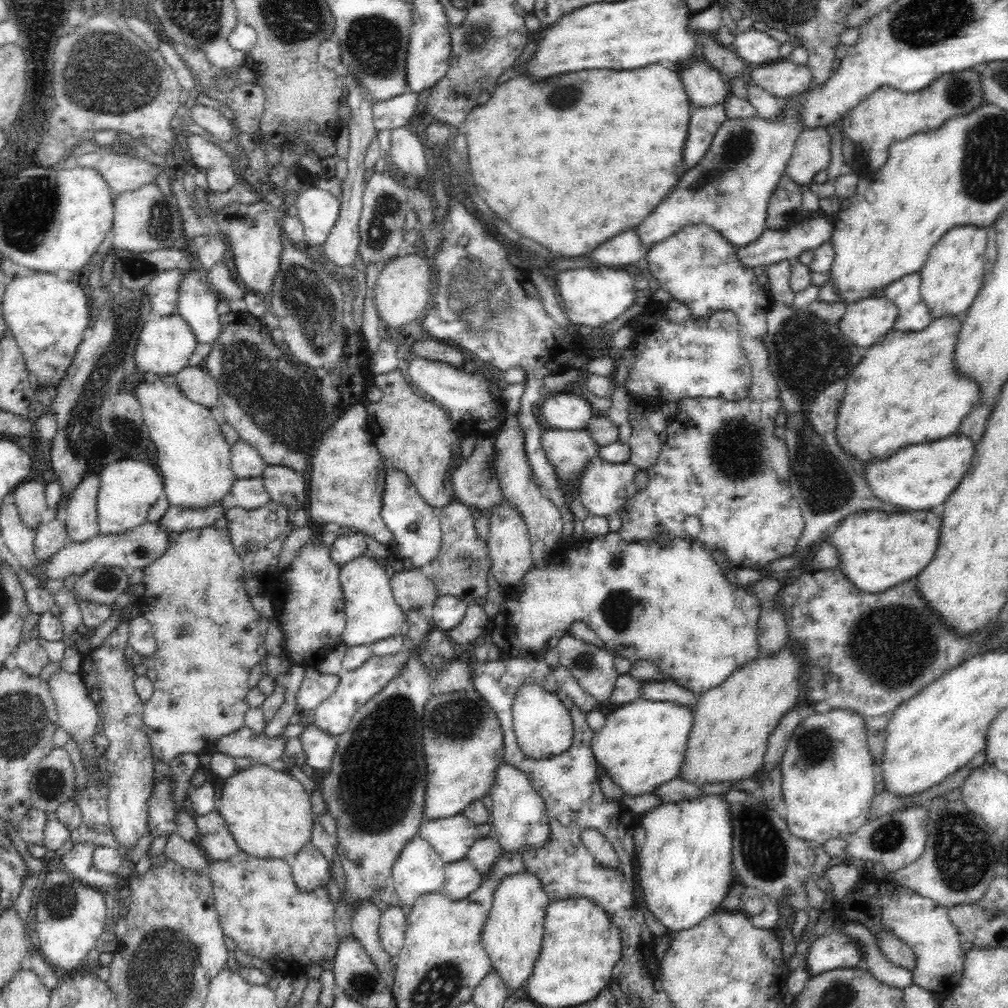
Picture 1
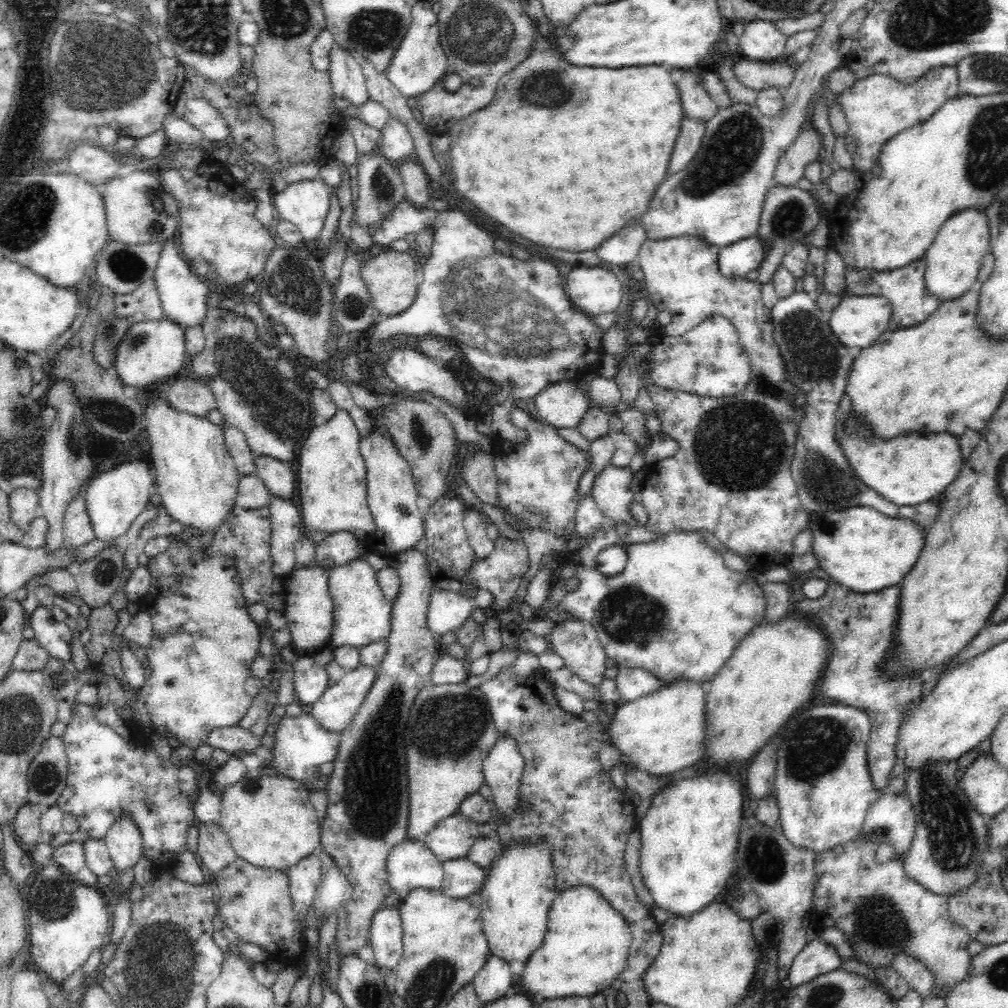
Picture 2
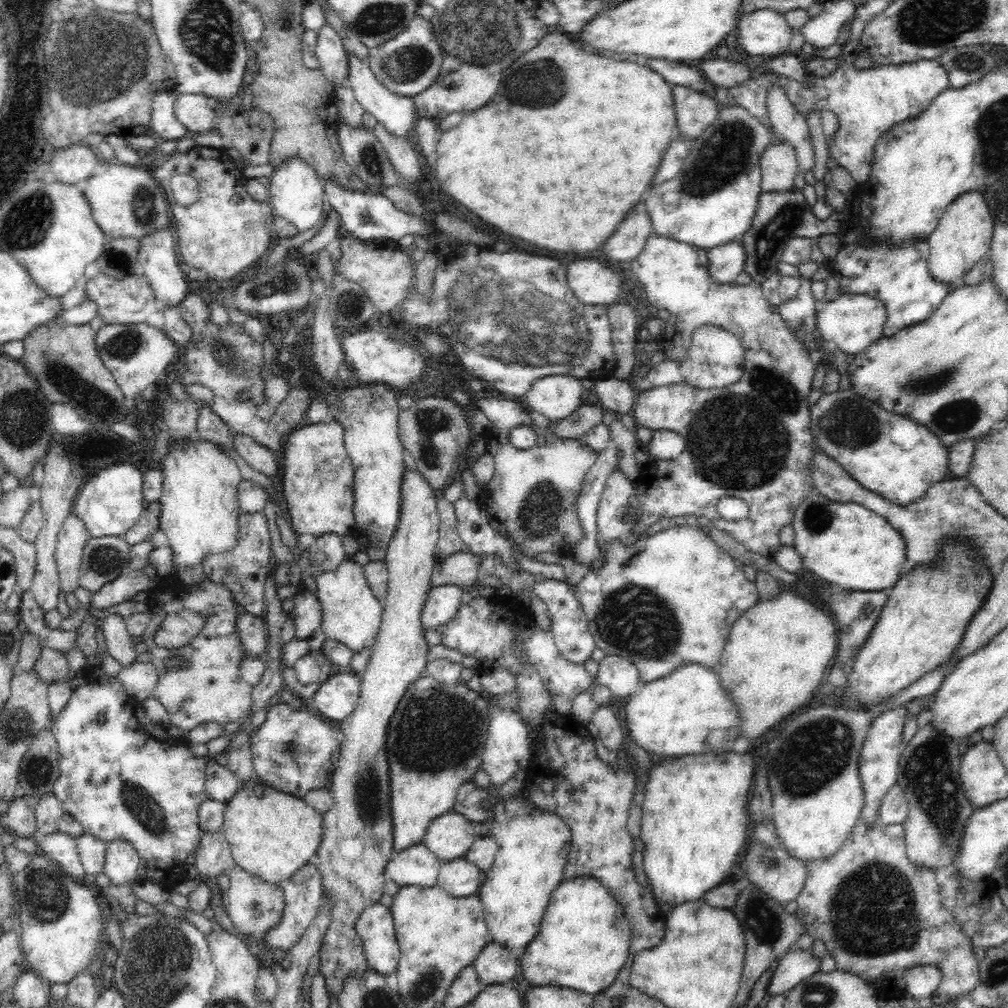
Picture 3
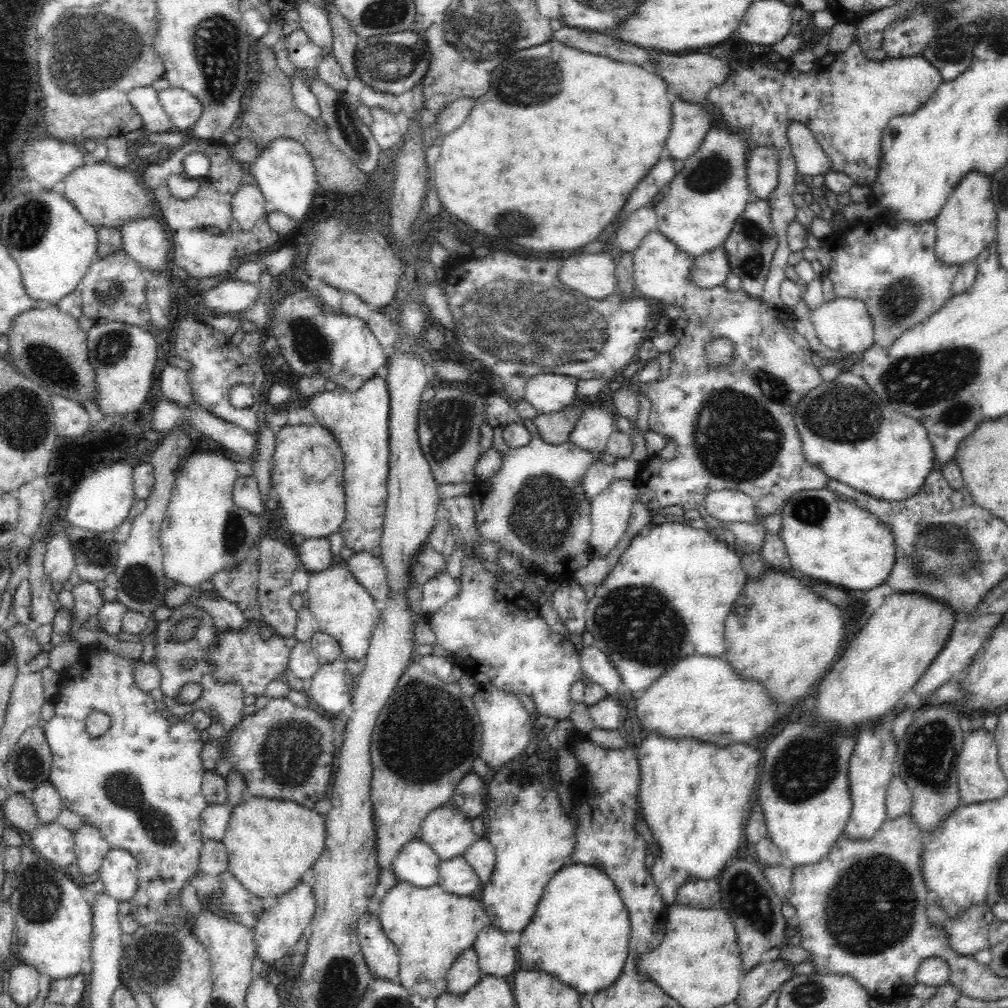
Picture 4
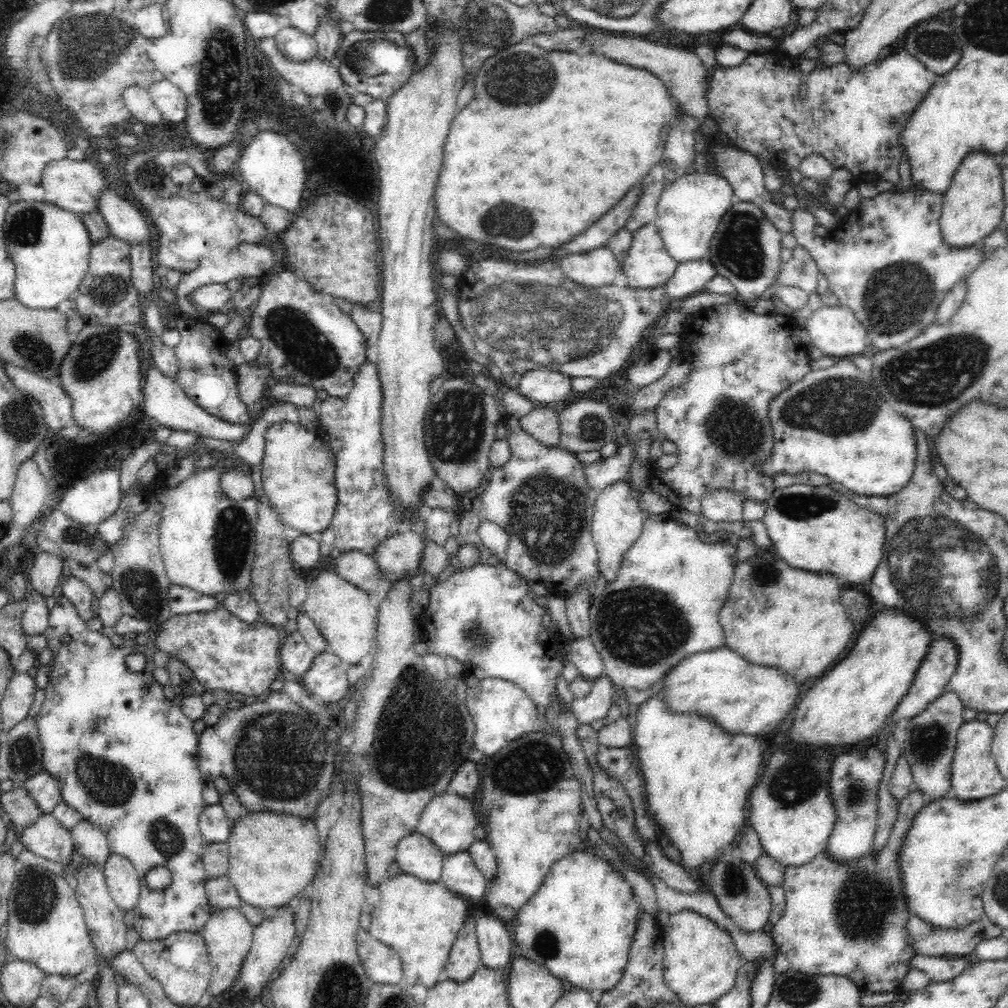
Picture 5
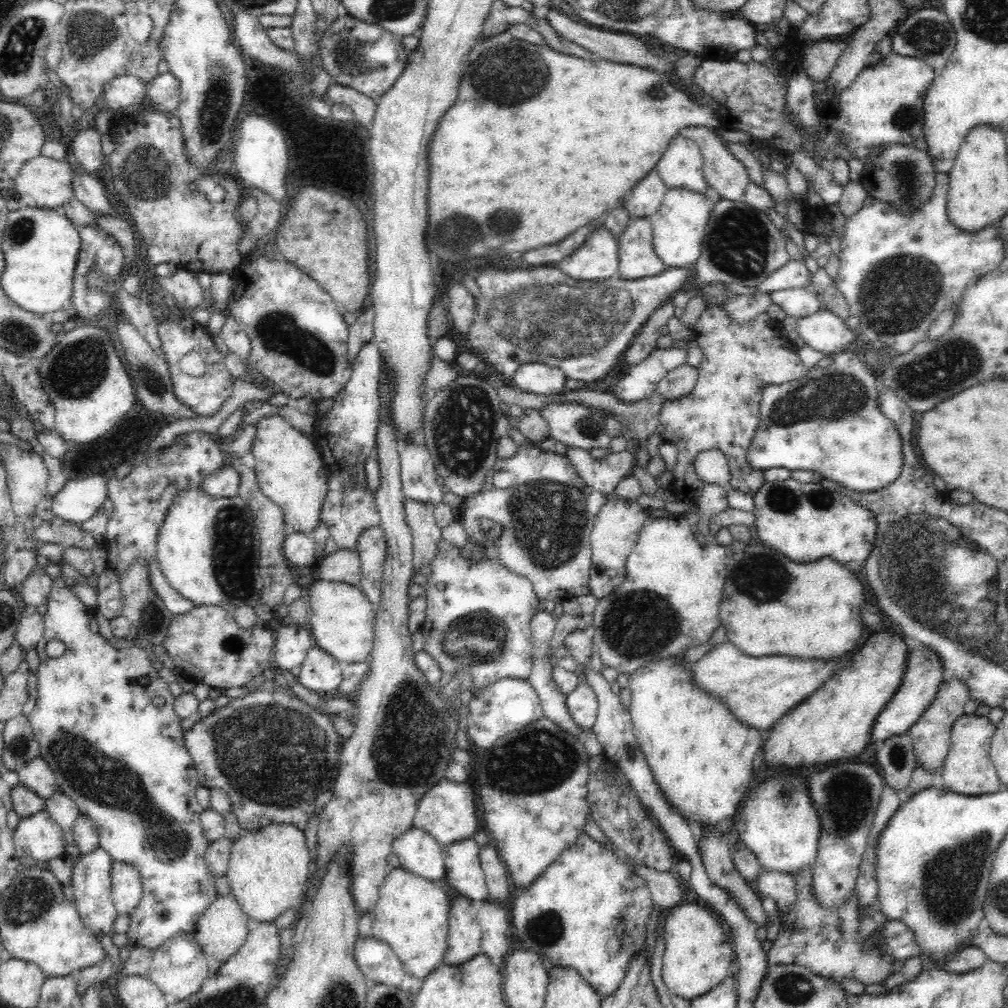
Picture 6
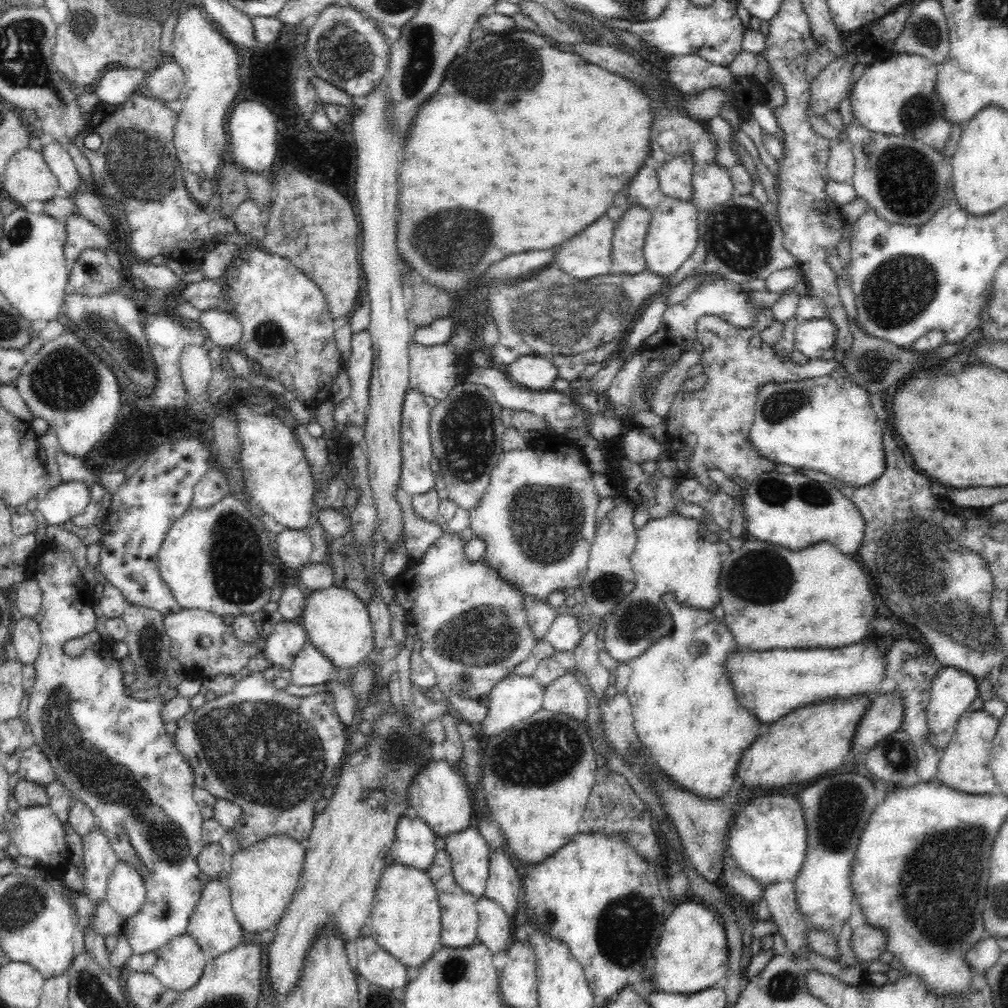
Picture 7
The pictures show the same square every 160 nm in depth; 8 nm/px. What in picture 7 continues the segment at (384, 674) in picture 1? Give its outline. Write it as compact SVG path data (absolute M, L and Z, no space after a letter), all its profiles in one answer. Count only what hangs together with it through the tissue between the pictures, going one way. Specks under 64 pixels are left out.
M310 641L304 642L292 662L290 681L298 686L325 684L331 680L336 668Z

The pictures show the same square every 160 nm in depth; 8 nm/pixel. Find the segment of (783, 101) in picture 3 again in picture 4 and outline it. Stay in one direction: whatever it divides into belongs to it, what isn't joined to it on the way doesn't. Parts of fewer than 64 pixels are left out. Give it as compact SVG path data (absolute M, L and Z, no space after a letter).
M792 121L788 127L794 170L802 176L825 175L832 170L831 162L823 149L817 144L808 127L798 121Z

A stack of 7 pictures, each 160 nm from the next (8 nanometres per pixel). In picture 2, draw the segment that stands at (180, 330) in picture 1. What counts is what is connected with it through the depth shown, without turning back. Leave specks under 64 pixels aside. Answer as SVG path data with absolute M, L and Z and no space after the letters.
M168 318L132 323L113 353L116 375L124 386L136 389L142 389L160 380L172 380L186 370L186 344L182 326Z

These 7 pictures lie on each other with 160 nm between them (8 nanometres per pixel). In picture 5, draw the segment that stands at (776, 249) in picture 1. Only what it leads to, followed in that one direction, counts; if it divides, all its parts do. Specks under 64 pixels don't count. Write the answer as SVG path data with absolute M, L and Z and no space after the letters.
M490 258L472 262L468 272L459 278L457 308L461 324L470 332L476 350L500 369L502 381L511 391L517 389L521 377L529 369L546 368L570 378L594 378L602 382L626 367L633 346L642 340L642 331L656 323L659 316L666 312L662 309L664 302L699 293L715 274L712 263L704 258L677 263L672 276L656 288L620 287L613 283L586 288L568 279L554 260L540 260L540 264L514 264Z

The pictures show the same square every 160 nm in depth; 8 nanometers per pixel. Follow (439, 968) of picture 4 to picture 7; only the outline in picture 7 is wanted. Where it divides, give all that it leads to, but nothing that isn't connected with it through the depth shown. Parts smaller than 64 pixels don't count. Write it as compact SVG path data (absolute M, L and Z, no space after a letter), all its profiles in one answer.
M399 863L386 866L376 888L368 924L371 937L394 959L406 967L424 964L442 946L440 905L428 873Z

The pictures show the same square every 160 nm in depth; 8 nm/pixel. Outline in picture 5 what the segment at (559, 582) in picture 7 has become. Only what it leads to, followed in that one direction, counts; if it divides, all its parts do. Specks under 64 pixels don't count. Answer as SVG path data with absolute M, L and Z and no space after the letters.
M513 417L510 420L506 420L504 423L509 429L510 432L505 438L511 448L511 457L508 459L508 462L505 462L500 468L490 467L486 476L483 478L481 486L477 487L474 491L465 494L462 496L460 505L458 506L458 513L455 515L455 519L459 523L459 535L457 536L458 542L462 544L473 544L477 546L480 551L480 563L496 565L499 563L498 557L491 551L488 550L483 545L479 534L477 533L478 526L482 521L492 521L498 524L498 528L504 529L510 538L509 543L507 544L507 555L505 556L505 564L508 568L511 568L514 572L517 572L520 576L527 578L532 583L540 583L544 588L546 588L548 594L556 594L556 596L563 596L565 598L569 597L571 594L574 594L580 587L586 587L588 593L593 596L594 594L594 584L599 578L598 572L598 555L597 555L597 544L591 535L591 524L593 521L593 512L595 511L595 501L597 500L597 492L594 491L587 482L584 474L584 465L583 462L576 459L576 455L565 448L562 448L558 445L548 447L543 445L539 440L534 439L530 434L524 432L520 429L518 420Z

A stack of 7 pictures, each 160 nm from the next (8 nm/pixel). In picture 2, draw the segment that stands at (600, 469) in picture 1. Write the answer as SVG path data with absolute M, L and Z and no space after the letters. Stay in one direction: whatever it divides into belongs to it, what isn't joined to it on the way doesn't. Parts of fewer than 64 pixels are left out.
M606 465L596 476L592 495L610 526L636 527L638 522L631 513L633 492L630 484L635 472L630 467Z

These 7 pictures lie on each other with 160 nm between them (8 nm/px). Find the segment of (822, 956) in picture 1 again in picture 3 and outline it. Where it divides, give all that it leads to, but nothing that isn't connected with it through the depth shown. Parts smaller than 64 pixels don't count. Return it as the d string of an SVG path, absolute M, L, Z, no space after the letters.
M792 948L786 952L778 962L766 986L766 994L770 996L786 994L800 981L806 980L819 971L821 960L815 958L811 952L799 948Z

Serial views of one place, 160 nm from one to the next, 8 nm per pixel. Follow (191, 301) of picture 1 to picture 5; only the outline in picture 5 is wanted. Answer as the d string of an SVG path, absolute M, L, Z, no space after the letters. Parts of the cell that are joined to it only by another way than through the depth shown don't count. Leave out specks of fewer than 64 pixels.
M105 189L98 194L96 210L106 221L110 234L115 237L131 244L150 240L148 224L140 208L128 203L126 198L116 195L116 192Z

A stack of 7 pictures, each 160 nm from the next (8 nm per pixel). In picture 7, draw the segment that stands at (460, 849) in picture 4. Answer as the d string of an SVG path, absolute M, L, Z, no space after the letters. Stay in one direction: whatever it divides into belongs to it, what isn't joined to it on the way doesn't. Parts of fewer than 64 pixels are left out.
M430 758L422 768L416 768L416 774L408 784L408 802L411 804L411 813L430 825L435 835L446 838L473 825L474 811L468 785L444 758Z

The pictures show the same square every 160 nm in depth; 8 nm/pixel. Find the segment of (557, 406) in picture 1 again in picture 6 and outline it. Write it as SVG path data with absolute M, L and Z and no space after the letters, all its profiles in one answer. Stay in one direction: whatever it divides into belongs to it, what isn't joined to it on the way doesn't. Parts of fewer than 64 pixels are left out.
M522 364L510 380L511 385L533 394L552 396L565 391L567 377L556 366L540 364Z

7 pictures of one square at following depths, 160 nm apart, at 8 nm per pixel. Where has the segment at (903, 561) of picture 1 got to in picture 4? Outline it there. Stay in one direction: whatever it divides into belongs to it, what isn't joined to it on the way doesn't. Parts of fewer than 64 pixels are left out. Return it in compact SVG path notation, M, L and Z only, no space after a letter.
M827 487L816 490L804 490L792 493L784 500L784 506L780 508L780 528L776 534L784 547L786 555L790 559L791 571L806 576L813 581L823 582L828 586L846 586L850 590L862 590L862 592L880 586L894 564L894 538L888 525L884 524L869 510L860 508L852 502L842 500Z

